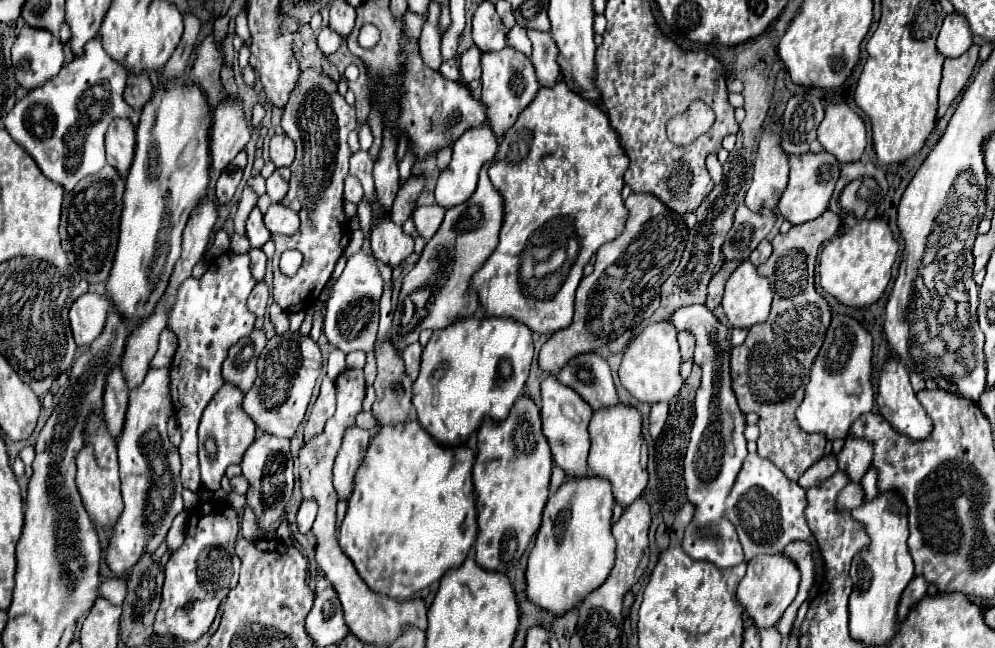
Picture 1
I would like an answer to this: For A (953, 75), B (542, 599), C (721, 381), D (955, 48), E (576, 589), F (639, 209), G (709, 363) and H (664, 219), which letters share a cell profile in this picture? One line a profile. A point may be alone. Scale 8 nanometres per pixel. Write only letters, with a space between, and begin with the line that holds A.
A
B E
C G
D
F H

